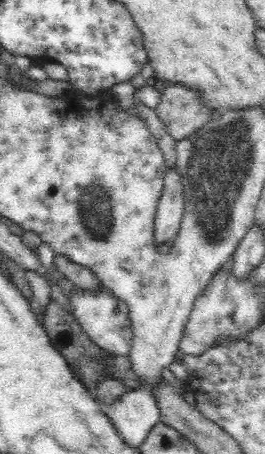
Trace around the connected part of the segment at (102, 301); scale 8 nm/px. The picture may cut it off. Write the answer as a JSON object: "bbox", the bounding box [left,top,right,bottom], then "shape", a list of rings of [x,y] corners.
{"bbox":[65,285,133,355],"shape":[[[99,285],[95,288],[75,288],[65,292],[68,309],[73,314],[86,339],[102,349],[117,355],[129,355],[133,345],[133,325],[129,315],[129,307],[125,301],[117,298],[109,290]]]}

